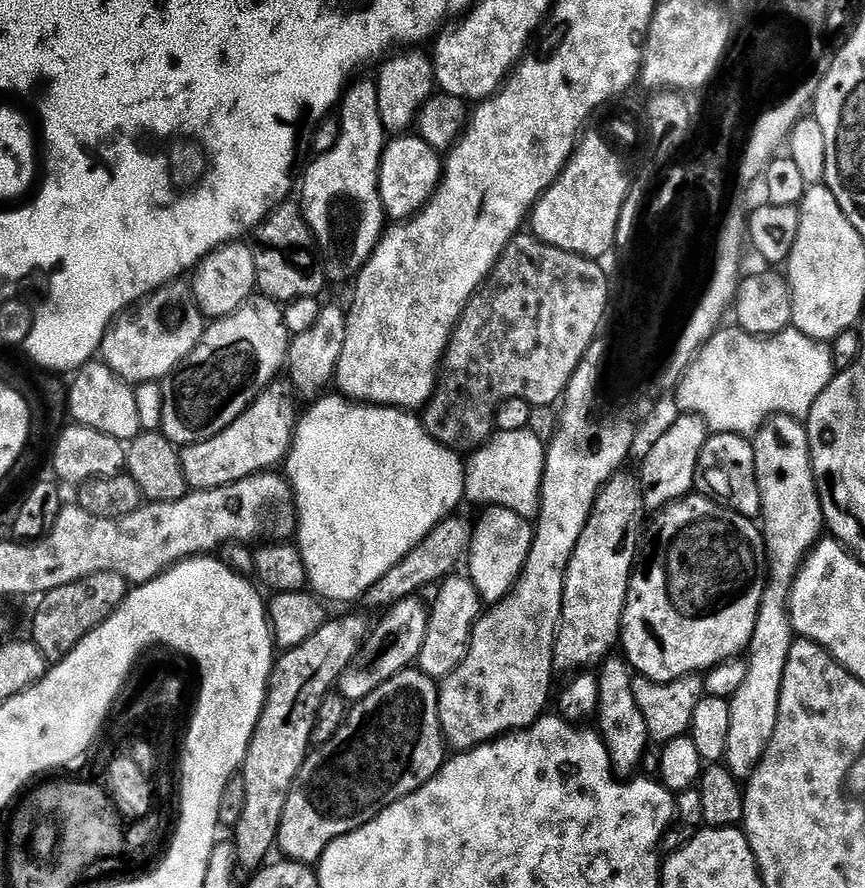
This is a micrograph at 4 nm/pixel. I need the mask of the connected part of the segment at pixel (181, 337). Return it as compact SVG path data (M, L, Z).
M184 282L165 284L163 288L159 288L147 297L139 307L129 311L123 318L117 319L109 327L102 345L103 363L111 367L113 373L120 376L125 383L131 386L139 386L138 384L152 386L160 382L156 380L165 379L164 381L167 381L196 351L197 346L200 345L200 339L204 337L205 327L205 316L195 300L191 287Z

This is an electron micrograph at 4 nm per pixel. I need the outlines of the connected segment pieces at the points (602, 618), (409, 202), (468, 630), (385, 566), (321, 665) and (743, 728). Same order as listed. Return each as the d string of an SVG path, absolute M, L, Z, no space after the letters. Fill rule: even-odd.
M617 474L605 484L596 500L596 507L588 519L588 526L572 560L568 563L568 574L564 580L564 602L560 611L560 628L556 631L555 667L564 672L576 672L579 668L599 669L617 651L624 617L624 607L628 601L628 585L633 579L632 567L636 564L636 547L640 544L640 531L644 528L644 494L639 479L631 480L625 474Z
M414 134L391 139L383 153L381 192L387 215L396 222L406 222L428 205L443 179L444 162L441 155Z
M453 574L439 585L434 610L429 617L428 634L418 657L419 671L433 678L449 676L466 658L472 641L472 629L482 615L482 599L479 591L467 575Z
M325 395L315 401L316 406L309 410L308 417L299 421L294 433L294 443L287 455L286 479L292 485L292 495L296 497L296 518L303 527L298 532L298 547L300 558L304 561L308 571L308 583L325 601L328 600L356 600L369 592L379 580L398 562L406 559L415 548L427 539L437 524L453 515L456 508L462 504L464 497L465 461L459 460L453 449L447 448L428 433L427 427L419 415L402 408L386 408L375 404L353 402L343 395Z
M344 616L341 620L329 619L302 646L285 651L281 655L284 657L281 660L279 657L275 661L272 677L268 683L268 697L242 765L244 809L241 810L240 821L236 824L236 852L234 851L234 854L246 867L252 868L251 870L259 869L269 859L267 856L271 854L272 848L274 852L277 847L276 835L282 822L282 810L302 770L304 760L313 747L312 732L316 728L316 719L322 702L328 697L328 693L339 685L343 673L353 667L361 651L359 650L360 643L363 642L367 632L368 624L360 616Z
M777 416L768 421L754 436L756 449L756 477L760 480L760 506L762 509L762 531L764 545L768 548L768 570L770 583L764 590L759 622L753 636L752 660L745 681L731 701L732 714L730 734L728 735L728 750L726 767L737 778L748 778L755 771L756 765L764 759L764 752L776 729L780 717L780 692L784 686L784 675L788 669L788 659L792 656L794 633L790 615L790 597L792 583L799 575L809 553L820 543L826 532L824 507L820 504L820 490L816 479L816 471L812 465L812 444L808 441L807 427L799 419L791 416Z

